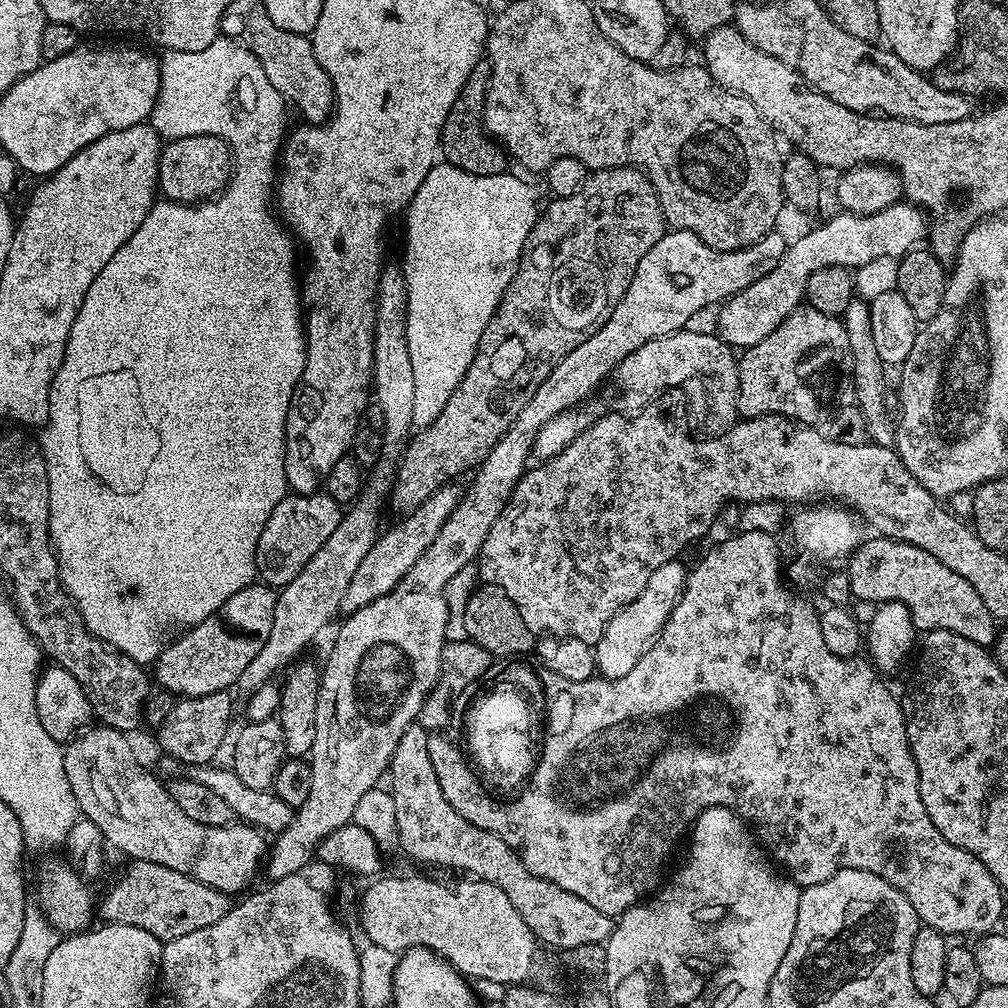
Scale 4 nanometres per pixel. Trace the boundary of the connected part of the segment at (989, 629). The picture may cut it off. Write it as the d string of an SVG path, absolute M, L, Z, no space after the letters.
M912 546L910 552L904 552L904 548L880 548L880 564L876 564L876 552L868 552L868 556L864 556L864 564L868 564L872 572L880 568L880 580L892 580L894 588L892 592L884 592L884 596L895 596L905 604L921 629L950 630L954 634L962 634L962 638L970 638L970 642L985 646L996 643L997 618L986 610L986 602L982 602L978 590L929 551L916 546Z

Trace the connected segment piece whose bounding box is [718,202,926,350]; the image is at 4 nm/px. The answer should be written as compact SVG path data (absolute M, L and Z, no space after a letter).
M911 202L891 204L886 206L886 210L878 210L878 214L854 214L843 210L837 213L824 224L796 240L794 238L769 274L719 305L720 339L732 345L733 349L750 349L762 342L766 334L774 334L783 320L801 307L811 274L822 268L855 270L866 262L874 262L874 258L899 258L917 247L923 241L920 239L926 236L925 213Z

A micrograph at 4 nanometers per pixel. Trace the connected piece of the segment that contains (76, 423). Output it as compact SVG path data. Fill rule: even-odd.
M217 38L214 42L210 42L210 46L206 46L206 50L194 50L193 52L165 51L159 57L160 89L158 90L156 105L150 117L150 123L152 129L168 142L180 138L189 138L190 135L216 135L226 140L231 148L234 165L228 184L211 202L176 203L173 200L164 198L153 204L148 212L148 217L142 222L142 226L138 226L138 230L134 230L134 234L130 234L130 238L126 238L126 242L118 250L118 254L114 254L114 258L110 258L110 262L106 262L106 266L102 266L102 274L98 274L98 278L94 278L94 282L90 286L90 290L74 318L74 326L70 326L68 345L64 351L64 361L60 369L56 371L55 382L50 386L48 422L43 425L41 432L44 433L38 436L40 451L44 454L46 474L50 482L50 534L52 535L52 546L56 550L58 575L61 584L64 586L64 591L71 596L72 603L80 609L86 626L92 631L94 636L97 636L99 640L104 640L110 646L114 646L122 654L126 654L141 666L151 665L156 657L160 655L161 647L165 643L164 635L175 624L191 626L210 618L210 614L217 612L222 606L222 602L226 602L226 598L238 594L238 590L242 590L246 585L253 583L257 579L256 551L258 550L258 537L262 534L262 526L266 526L266 518L270 518L270 514L274 514L274 506L278 506L278 502L282 502L282 498L289 495L290 492L286 482L286 466L284 465L286 414L288 413L294 390L302 378L306 351L306 329L304 327L304 316L302 315L302 296L298 291L298 272L296 276L296 248L298 252L298 244L294 239L293 233L281 223L277 213L274 211L274 189L276 187L278 157L286 139L286 127L284 128L286 101L280 96L278 90L274 90L273 83L266 78L263 66L261 66L255 54L251 52L249 45L244 42L239 44L236 40L224 39Z

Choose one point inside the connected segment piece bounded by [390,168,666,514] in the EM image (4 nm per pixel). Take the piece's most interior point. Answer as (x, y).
(578, 261)

